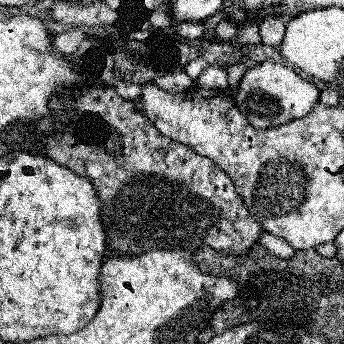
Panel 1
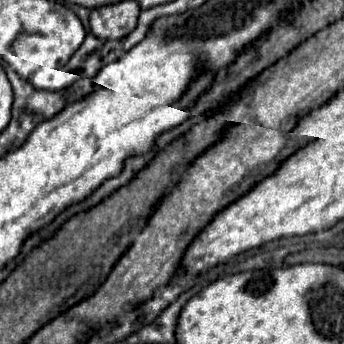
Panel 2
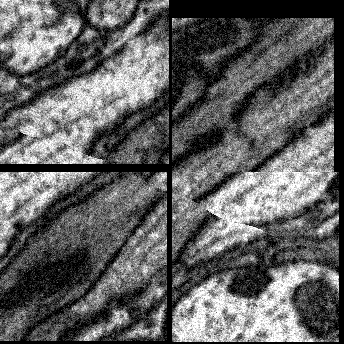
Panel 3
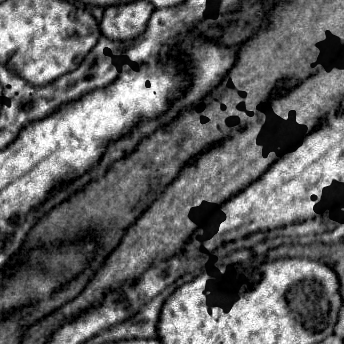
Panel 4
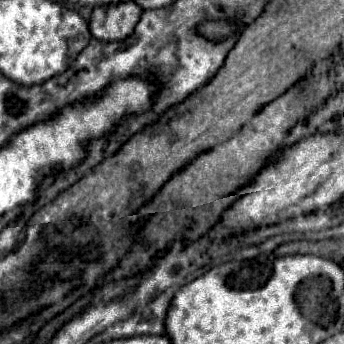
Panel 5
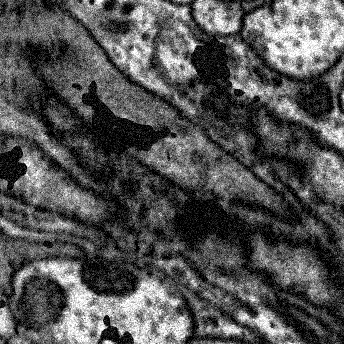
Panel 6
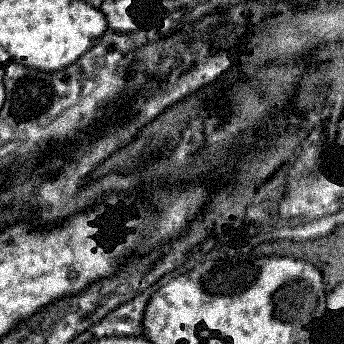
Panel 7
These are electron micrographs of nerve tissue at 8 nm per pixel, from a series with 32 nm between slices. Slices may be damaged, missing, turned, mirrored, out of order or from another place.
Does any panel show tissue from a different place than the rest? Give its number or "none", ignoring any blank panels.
1

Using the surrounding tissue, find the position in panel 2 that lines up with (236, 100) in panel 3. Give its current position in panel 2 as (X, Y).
(245, 83)

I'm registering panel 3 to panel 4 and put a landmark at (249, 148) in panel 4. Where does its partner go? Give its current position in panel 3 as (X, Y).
(227, 161)

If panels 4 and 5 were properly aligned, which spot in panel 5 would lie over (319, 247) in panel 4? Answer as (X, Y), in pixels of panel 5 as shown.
(330, 244)

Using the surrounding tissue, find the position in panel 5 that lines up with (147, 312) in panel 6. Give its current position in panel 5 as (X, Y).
(207, 309)

